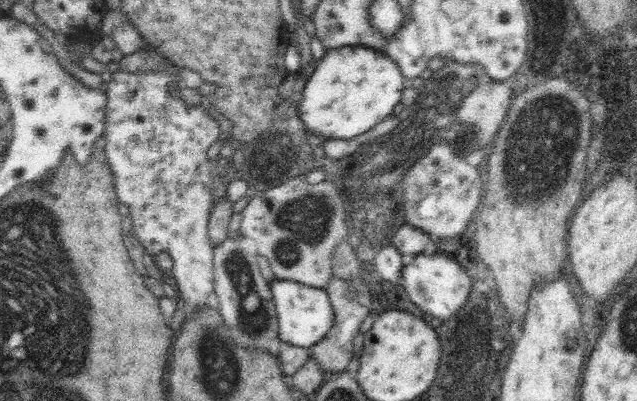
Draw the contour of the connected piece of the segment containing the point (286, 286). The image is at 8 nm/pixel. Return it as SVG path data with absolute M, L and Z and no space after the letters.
M276 278L270 290L277 312L279 338L294 346L311 347L332 330L334 313L325 289L308 286L288 279Z

